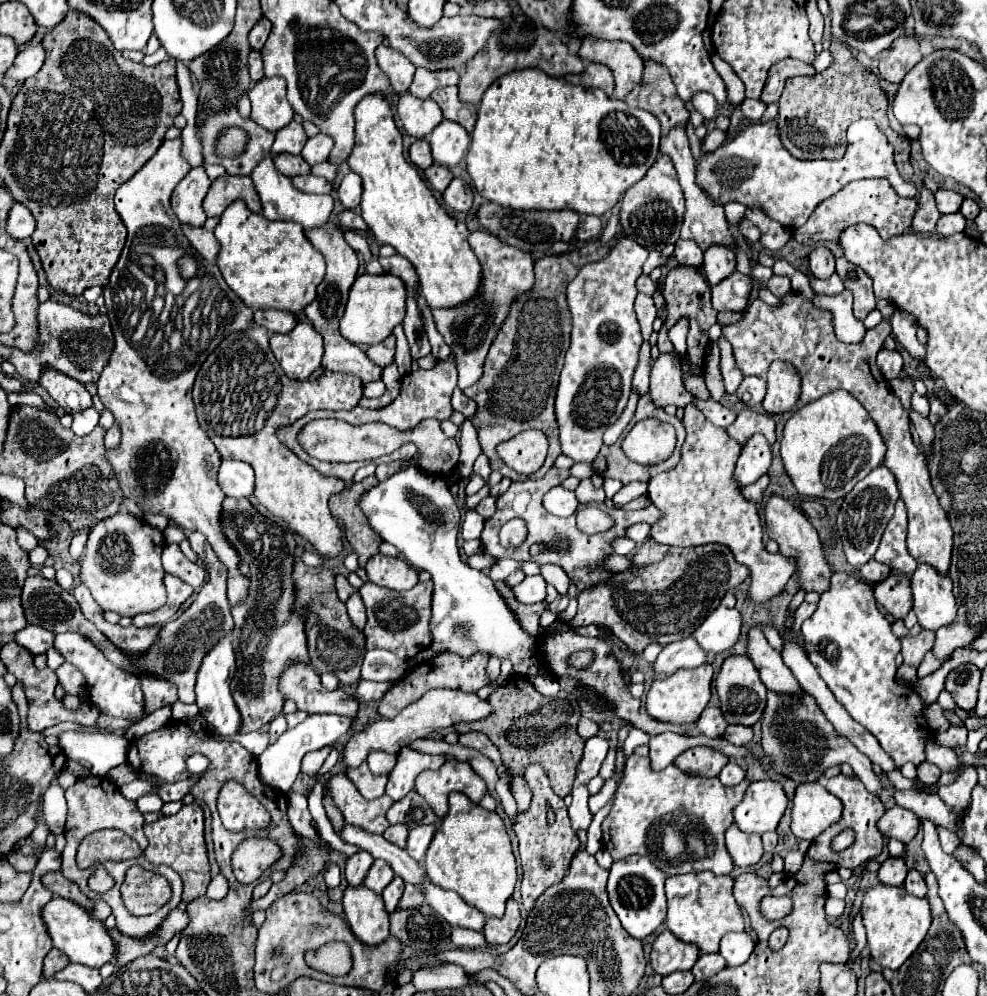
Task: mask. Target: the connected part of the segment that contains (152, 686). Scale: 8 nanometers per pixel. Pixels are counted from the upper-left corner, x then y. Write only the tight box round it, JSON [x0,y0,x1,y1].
[139,674,177,714]

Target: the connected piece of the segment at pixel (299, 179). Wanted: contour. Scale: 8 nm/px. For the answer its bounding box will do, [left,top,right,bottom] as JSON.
[293,176,333,194]

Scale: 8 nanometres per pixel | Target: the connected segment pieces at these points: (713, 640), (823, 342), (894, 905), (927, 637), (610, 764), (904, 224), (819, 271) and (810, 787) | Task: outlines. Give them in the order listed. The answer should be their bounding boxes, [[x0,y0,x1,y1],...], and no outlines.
[[693,606,741,652],[721,292,953,576],[861,884,931,970],[901,630,935,666],[601,746,617,780],[793,178,917,246],[809,246,835,278],[791,782,843,840]]

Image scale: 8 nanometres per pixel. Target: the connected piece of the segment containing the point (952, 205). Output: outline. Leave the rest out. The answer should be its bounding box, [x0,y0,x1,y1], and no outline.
[933,190,963,214]

